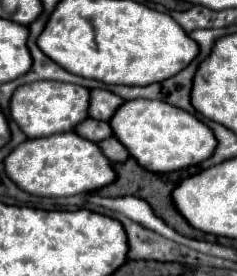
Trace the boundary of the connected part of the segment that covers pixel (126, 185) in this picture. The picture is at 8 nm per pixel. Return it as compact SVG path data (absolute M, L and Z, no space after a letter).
M129 157L127 161L123 161L123 163L119 163L119 165L113 165L113 169L115 169L115 173L117 173L115 181L113 181L111 185L99 189L99 191L97 191L99 195L103 195L103 197L123 197L123 195L141 197L143 201L147 201L147 203L155 209L155 213L157 213L163 221L167 221L167 225L173 225L173 229L177 229L177 233L187 235L187 237L191 237L191 239L215 241L215 235L207 235L207 233L197 231L195 227L191 227L191 225L179 215L179 211L175 209L175 205L173 205L173 201L171 201L171 191L173 191L187 175L193 173L193 167L191 167L191 169L183 169L183 171L175 171L175 173L151 173L151 171L143 169L137 161L133 161L133 157Z

